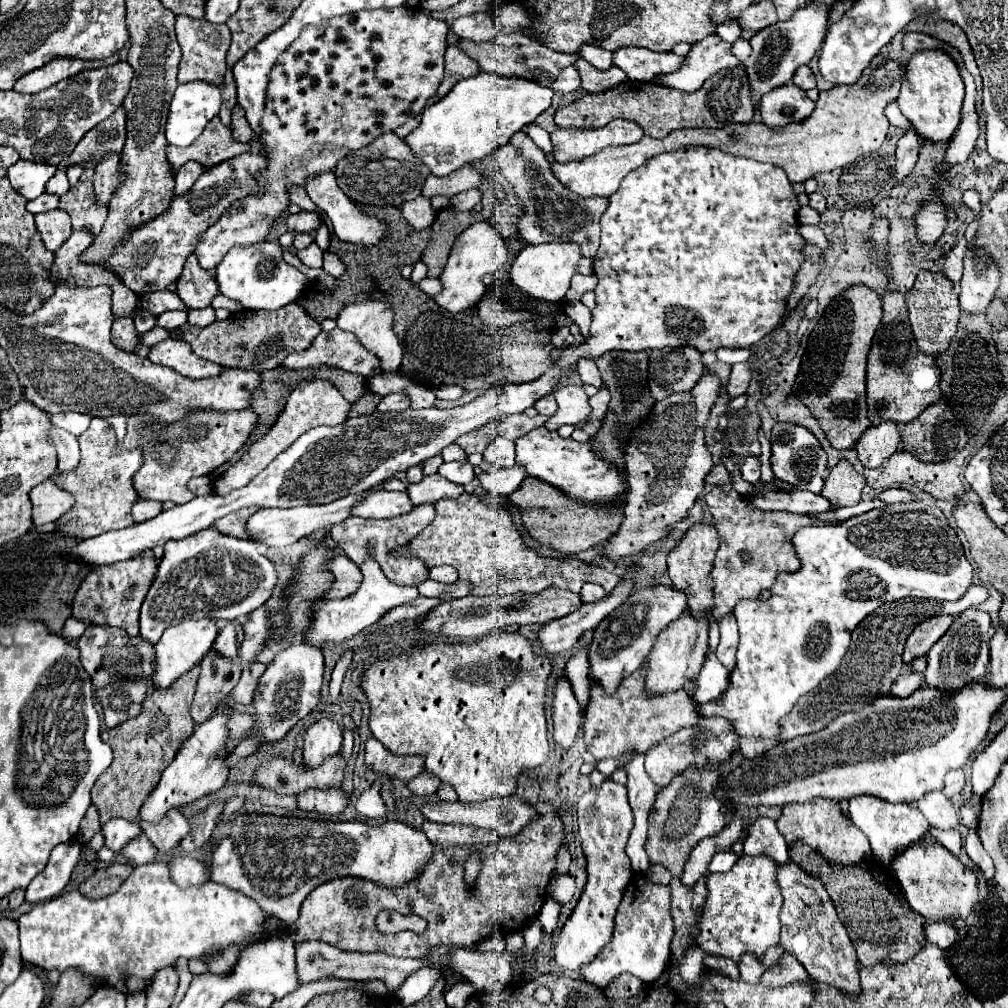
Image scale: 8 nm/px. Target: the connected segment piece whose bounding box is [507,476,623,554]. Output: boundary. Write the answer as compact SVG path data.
M527 476L521 482L521 488L511 492L507 498L509 504L521 512L523 528L529 532L529 536L563 554L577 554L593 548L595 544L607 540L607 536L611 536L611 532L615 532L623 520L623 508L599 508L593 504L569 502L565 500L563 492L531 476Z

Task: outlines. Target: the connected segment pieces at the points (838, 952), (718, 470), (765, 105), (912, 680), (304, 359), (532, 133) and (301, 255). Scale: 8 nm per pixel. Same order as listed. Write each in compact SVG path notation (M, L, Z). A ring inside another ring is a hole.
M787 862L777 866L777 884L783 894L783 908L779 912L781 920L779 944L805 966L805 970L813 980L839 986L839 990L849 992L849 996L859 994L859 964L855 948L821 880L813 874L807 874L799 864Z
M719 460L719 464L715 464L707 476L707 484L713 484L713 486L719 486L723 492L729 492L733 488L733 482L731 482L731 472L725 468L723 460Z
M793 84L775 88L775 92L763 96L759 104L761 118L769 128L783 128L793 122L803 122L811 116L813 108L815 102L809 100L805 92Z
M909 672L909 674L901 674L899 680L895 680L895 684L891 686L891 696L897 696L897 698L907 698L911 696L919 686L923 684L923 676L921 674L915 674L915 672Z
M335 328L331 332L321 332L313 344L303 352L289 354L281 364L281 368L319 368L319 366L333 366L345 372L371 376L381 372L379 360L371 356L355 336Z
M529 124L529 126L525 128L525 132L527 132L527 136L529 136L545 154L551 154L551 152L553 152L553 146L551 146L551 140L549 140L549 132L545 132L543 128L539 128L539 126L535 126L535 124Z
M315 242L305 249L298 250L297 256L303 264L310 268L321 268L323 265L324 252Z

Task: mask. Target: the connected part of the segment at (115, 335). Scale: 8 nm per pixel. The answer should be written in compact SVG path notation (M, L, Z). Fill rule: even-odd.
M115 318L113 320L111 342L125 352L131 352L131 348L135 348L137 336L135 336L135 328L133 328L133 318Z

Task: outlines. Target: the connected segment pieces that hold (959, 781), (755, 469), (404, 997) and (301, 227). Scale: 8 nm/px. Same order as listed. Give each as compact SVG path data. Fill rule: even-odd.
M951 770L945 776L945 790L963 790L965 786L965 772L963 770Z
M749 456L749 458L745 458L743 460L743 464L741 464L741 478L745 480L745 482L749 482L749 484L757 484L759 482L759 458L757 456Z
M421 968L406 979L396 997L405 1006L414 1004L422 1000L440 978L441 973L438 969Z
M301 210L301 212L285 218L285 228L289 232L311 232L311 230L319 230L321 224L323 224L321 212Z

